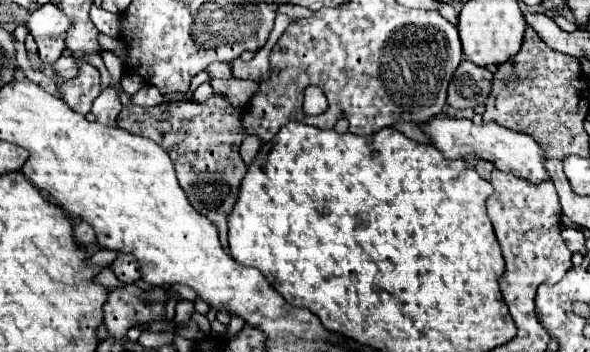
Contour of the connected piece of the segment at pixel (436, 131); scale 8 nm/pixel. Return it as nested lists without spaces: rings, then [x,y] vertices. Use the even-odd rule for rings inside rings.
[[[439,114],[431,122],[423,124],[421,130],[433,138],[433,146],[449,160],[457,160],[457,158],[465,160],[469,156],[475,156],[475,158],[481,158],[481,160],[495,164],[497,170],[525,178],[531,184],[541,184],[545,180],[551,180],[549,172],[545,170],[547,156],[541,150],[541,146],[531,136],[511,132],[507,128],[501,128],[495,122],[475,126],[473,120],[467,120],[467,118],[457,120],[457,118],[447,118],[447,116]]]

